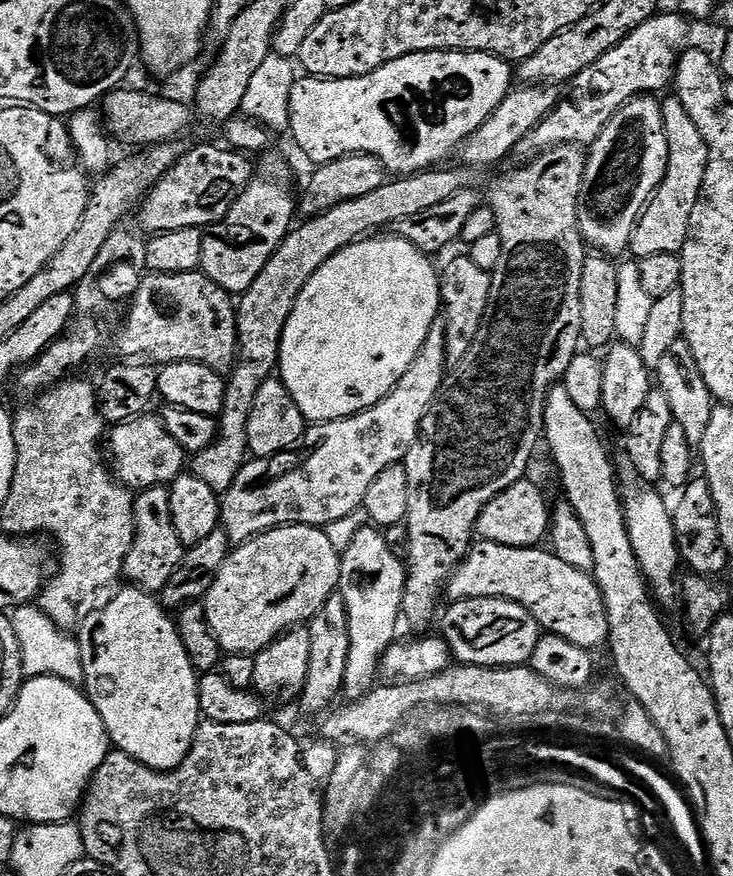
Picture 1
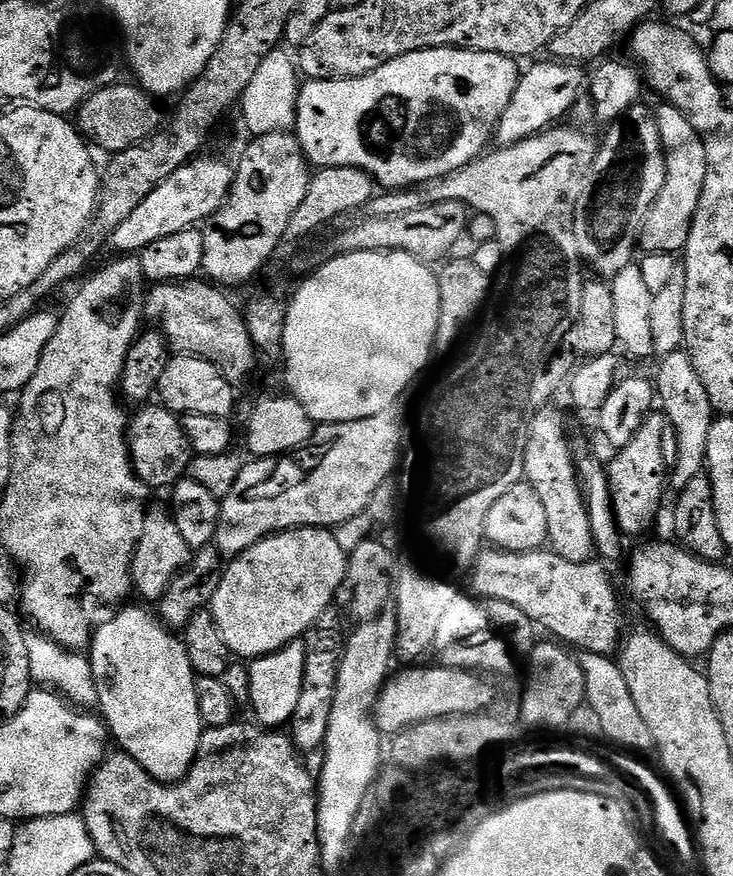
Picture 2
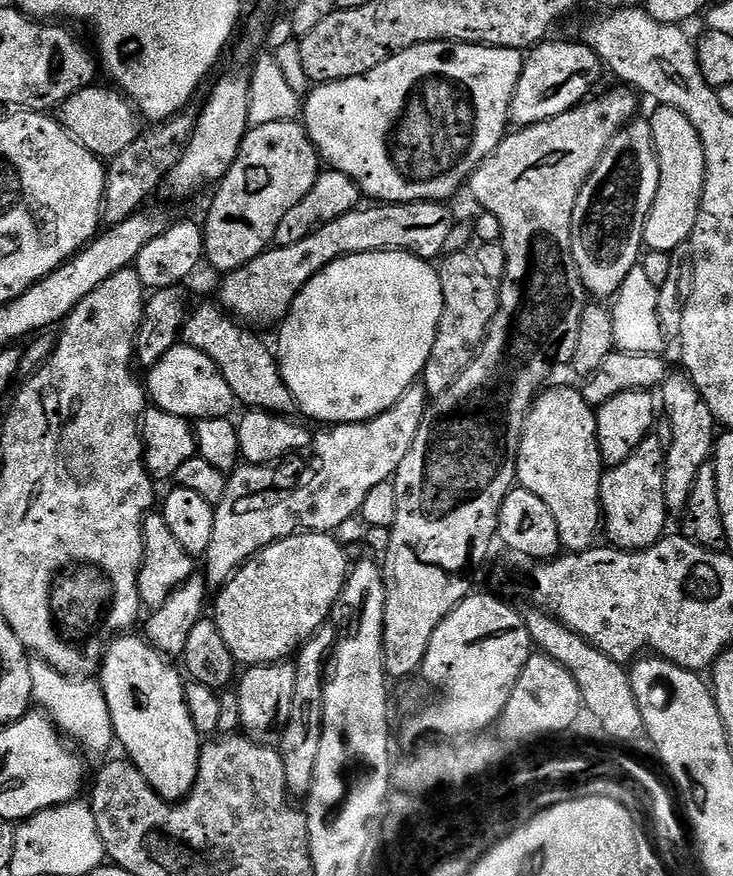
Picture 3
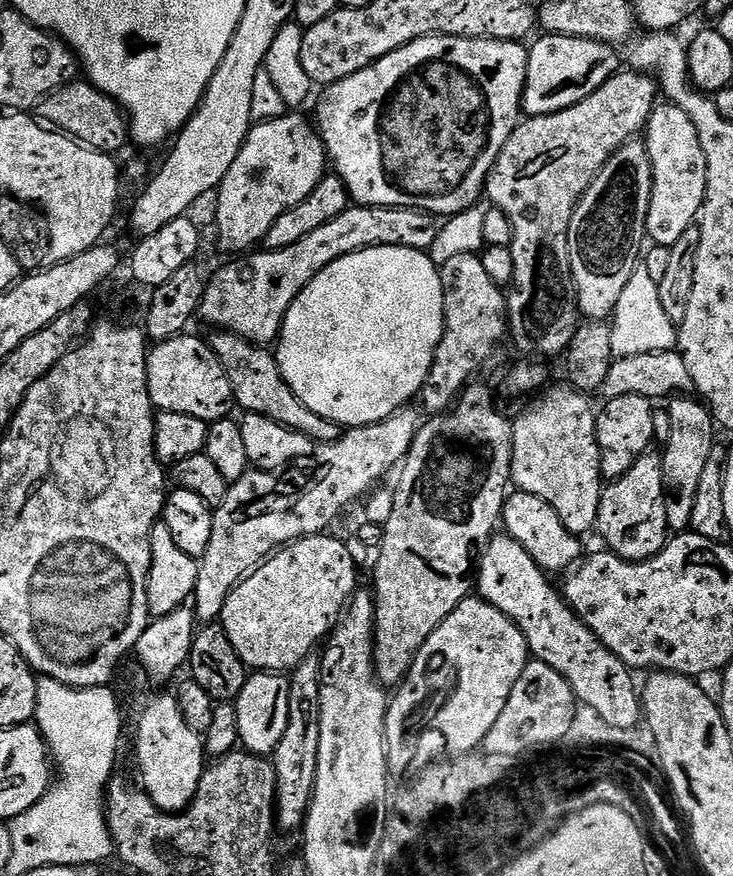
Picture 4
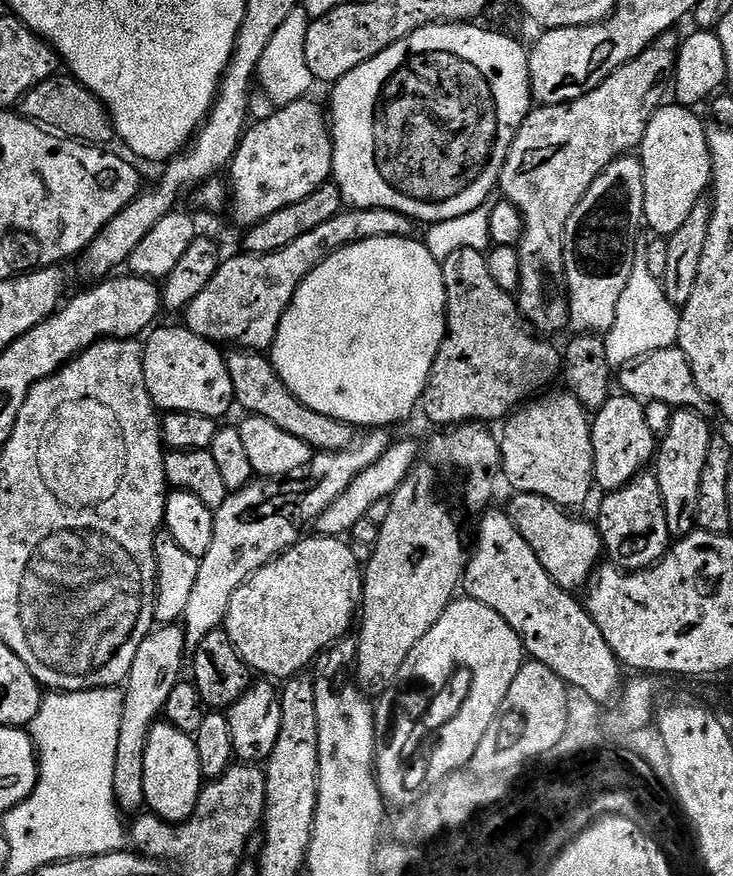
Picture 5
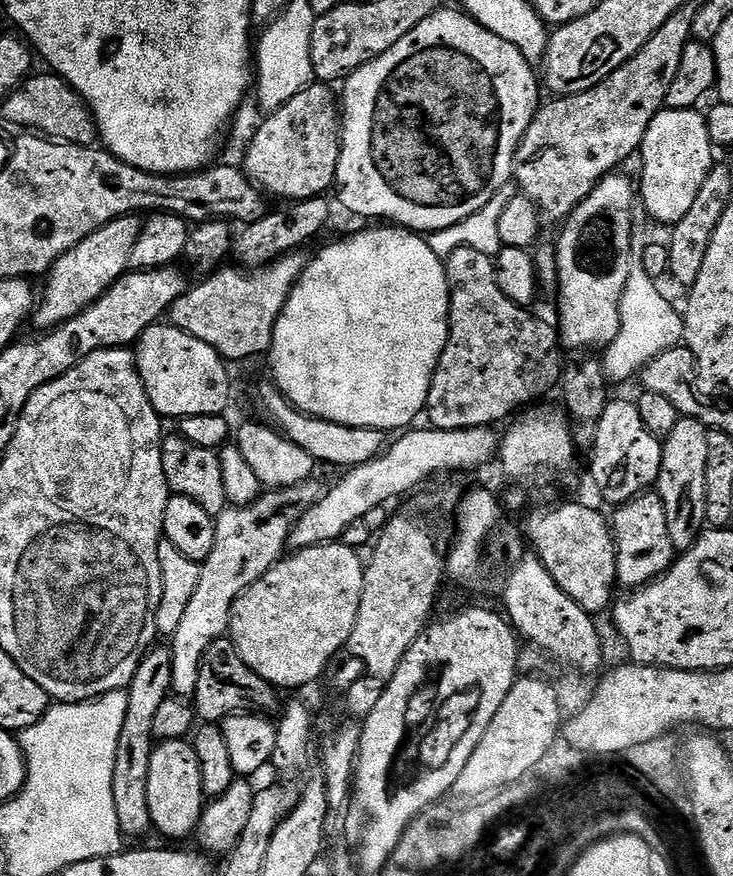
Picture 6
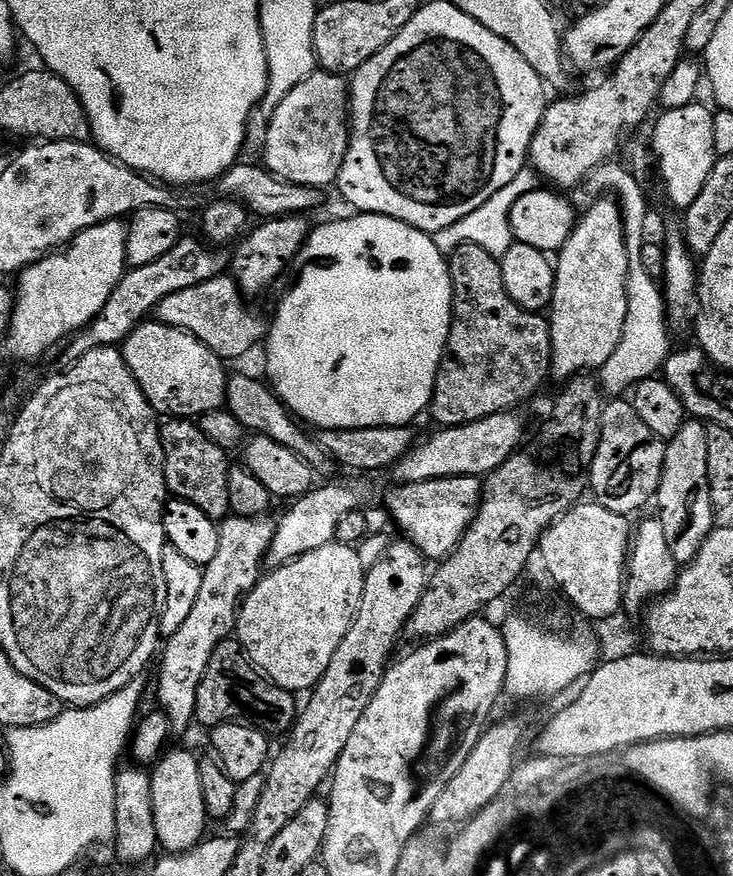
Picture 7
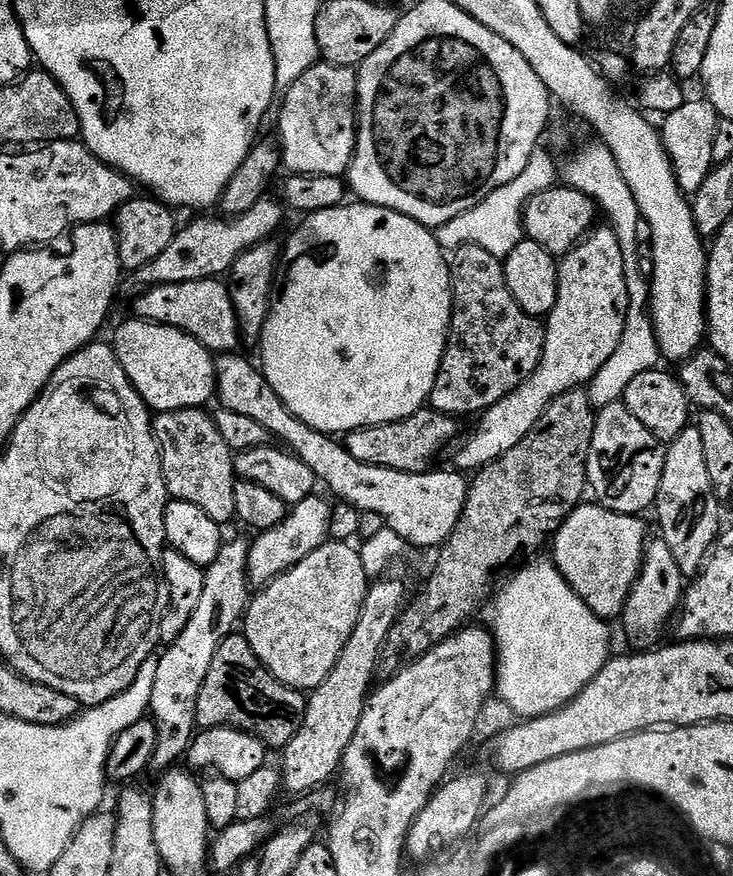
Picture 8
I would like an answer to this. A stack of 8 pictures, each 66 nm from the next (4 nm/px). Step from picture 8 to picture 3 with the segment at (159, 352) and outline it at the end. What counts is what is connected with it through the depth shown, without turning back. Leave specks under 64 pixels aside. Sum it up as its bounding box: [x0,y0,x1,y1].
[146,342,237,420]

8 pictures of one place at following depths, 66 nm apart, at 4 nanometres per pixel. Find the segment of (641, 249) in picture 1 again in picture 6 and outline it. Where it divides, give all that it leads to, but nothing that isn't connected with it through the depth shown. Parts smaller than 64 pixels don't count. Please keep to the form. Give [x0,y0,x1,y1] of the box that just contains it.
[638,107,714,226]

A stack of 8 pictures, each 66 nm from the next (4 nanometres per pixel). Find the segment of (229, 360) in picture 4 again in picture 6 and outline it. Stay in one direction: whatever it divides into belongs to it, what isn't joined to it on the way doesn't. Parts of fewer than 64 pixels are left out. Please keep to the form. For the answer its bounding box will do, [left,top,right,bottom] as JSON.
[256,383,386,470]

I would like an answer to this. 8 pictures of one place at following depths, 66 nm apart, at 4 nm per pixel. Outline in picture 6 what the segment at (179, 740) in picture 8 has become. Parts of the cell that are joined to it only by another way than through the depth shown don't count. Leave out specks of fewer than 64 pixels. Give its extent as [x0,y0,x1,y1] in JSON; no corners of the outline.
[170,478,322,698]

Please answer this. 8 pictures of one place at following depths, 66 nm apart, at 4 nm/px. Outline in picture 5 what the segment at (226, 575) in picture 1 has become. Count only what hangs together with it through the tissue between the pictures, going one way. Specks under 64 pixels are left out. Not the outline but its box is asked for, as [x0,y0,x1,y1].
[222,534,364,682]

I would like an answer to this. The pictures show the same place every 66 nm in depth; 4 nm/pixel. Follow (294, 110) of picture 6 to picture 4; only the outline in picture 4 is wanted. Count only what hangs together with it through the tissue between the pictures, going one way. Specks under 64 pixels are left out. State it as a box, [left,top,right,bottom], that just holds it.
[215,114,330,254]

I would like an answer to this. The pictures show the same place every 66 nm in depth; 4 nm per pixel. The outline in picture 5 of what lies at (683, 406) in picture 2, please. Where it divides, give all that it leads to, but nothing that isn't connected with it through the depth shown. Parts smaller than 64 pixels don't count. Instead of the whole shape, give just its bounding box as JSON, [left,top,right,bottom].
[654,411,714,538]

